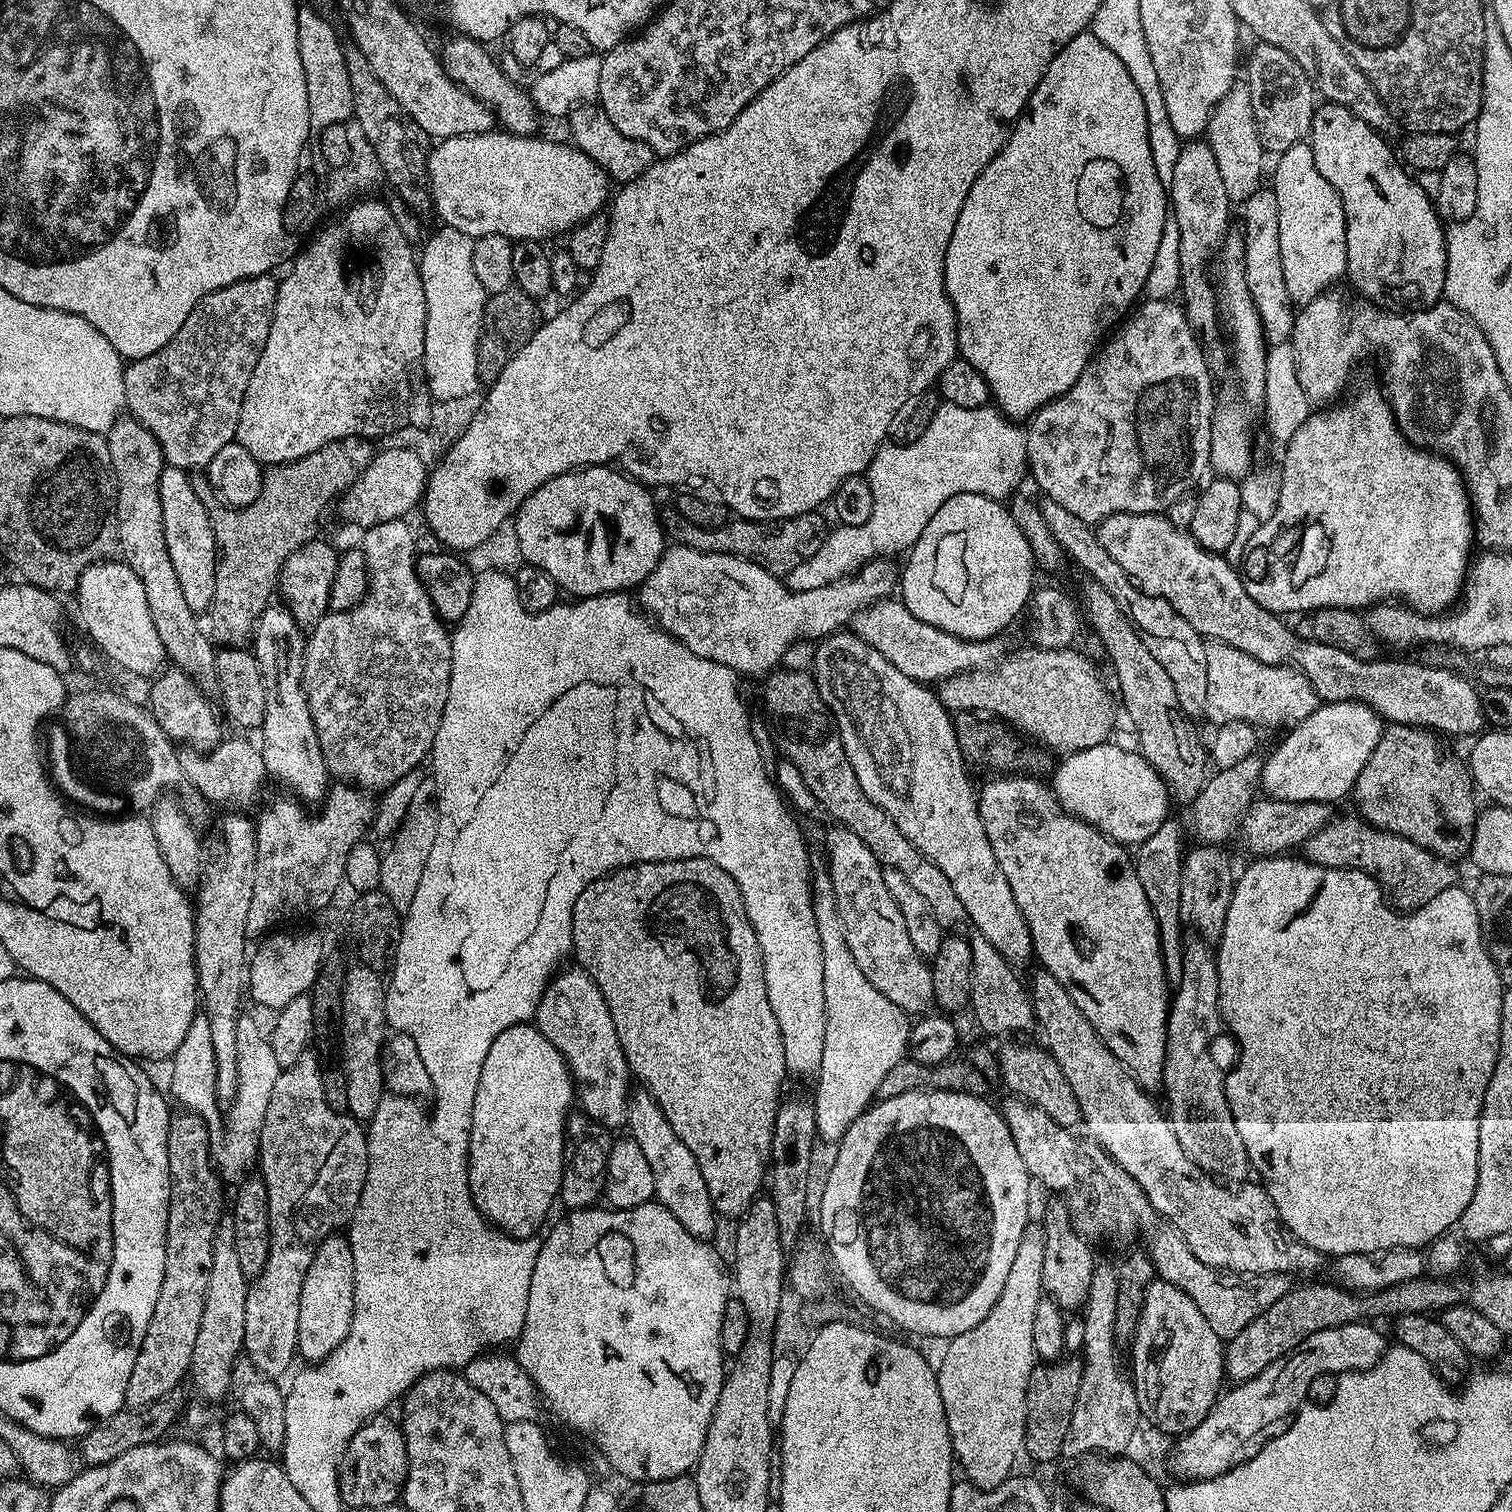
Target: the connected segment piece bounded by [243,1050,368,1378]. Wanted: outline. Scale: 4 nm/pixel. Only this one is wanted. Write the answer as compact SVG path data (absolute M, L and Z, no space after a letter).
M309 1050L302 1053L298 1062L294 1066L283 1069L271 1091L270 1102L266 1106L266 1116L264 1125L260 1132L260 1145L258 1151L258 1175L264 1179L264 1185L268 1191L268 1213L270 1214L270 1258L266 1258L266 1266L260 1276L251 1281L246 1298L246 1322L244 1323L244 1347L246 1359L263 1374L273 1378L280 1378L280 1375L292 1364L292 1359L297 1359L296 1339L298 1338L298 1302L302 1298L302 1282L306 1278L306 1270L310 1270L310 1262L316 1253L316 1247L337 1230L347 1229L352 1223L352 1216L356 1212L356 1207L360 1201L360 1195L366 1182L368 1173L368 1137L361 1121L355 1120L353 1116L345 1114L343 1111L335 1112L328 1105L328 1092L324 1089L324 1080L320 1077L320 1060L314 1054L315 1051Z

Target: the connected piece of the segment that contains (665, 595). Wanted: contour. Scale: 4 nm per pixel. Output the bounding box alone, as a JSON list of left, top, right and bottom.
[638,544,902,674]

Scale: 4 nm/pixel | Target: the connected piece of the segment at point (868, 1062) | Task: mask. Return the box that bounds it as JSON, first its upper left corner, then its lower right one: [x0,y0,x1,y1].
[809,850,910,1146]

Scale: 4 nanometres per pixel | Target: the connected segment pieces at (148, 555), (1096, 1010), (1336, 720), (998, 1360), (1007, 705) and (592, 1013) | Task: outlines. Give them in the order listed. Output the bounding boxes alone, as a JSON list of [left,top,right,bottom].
[[106,416,219,694],[978,774,1170,1090],[1259,700,1384,803],[936,1222,1045,1488],[939,646,1118,754],[534,966,630,1130]]

